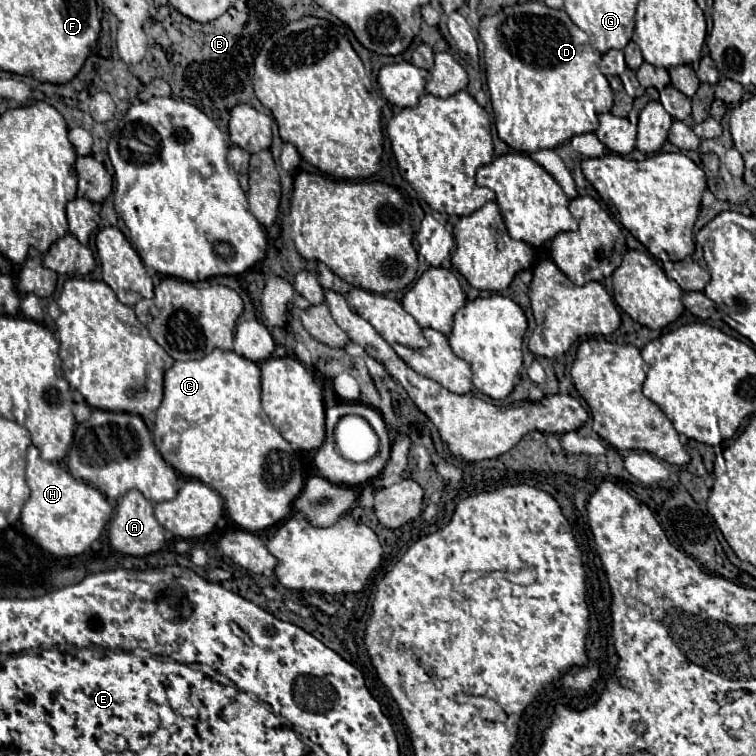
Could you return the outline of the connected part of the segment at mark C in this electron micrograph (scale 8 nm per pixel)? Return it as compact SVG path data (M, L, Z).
M213 349L209 355L205 355L199 361L175 361L171 369L165 371L165 395L163 395L163 403L157 409L157 419L155 419L155 429L153 429L153 441L159 449L159 453L163 455L163 459L181 475L197 479L209 487L213 487L225 501L227 513L229 517L245 531L257 533L263 531L267 527L273 527L277 523L281 523L283 519L287 519L293 511L293 499L297 499L297 495L301 493L301 487L305 483L303 479L303 463L299 453L291 447L291 443L287 443L281 433L269 423L269 417L265 415L263 407L261 407L261 371L259 365L253 361L247 361L245 357L237 355L235 351L221 351L221 349Z

